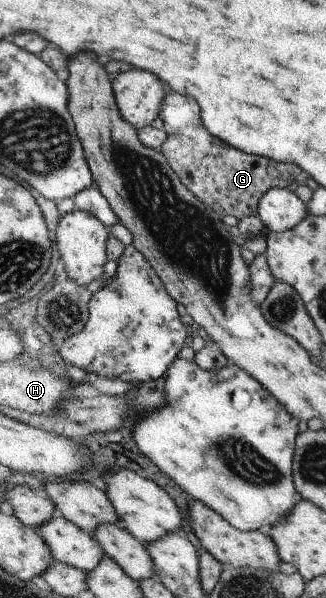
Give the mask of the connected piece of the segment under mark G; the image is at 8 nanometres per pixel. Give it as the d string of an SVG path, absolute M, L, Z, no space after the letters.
M168 92L160 117L164 122L164 130L168 137L166 142L162 144L161 152L169 161L170 168L178 173L179 180L203 204L209 206L220 217L229 215L235 216L237 219L243 219L244 217L255 216L258 214L258 207L261 205L262 199L265 198L266 193L271 188L286 188L293 180L303 176L301 168L295 166L295 164L283 164L267 157L252 155L223 142L223 140L219 140L219 138L215 138L203 126L199 106L189 96Z

